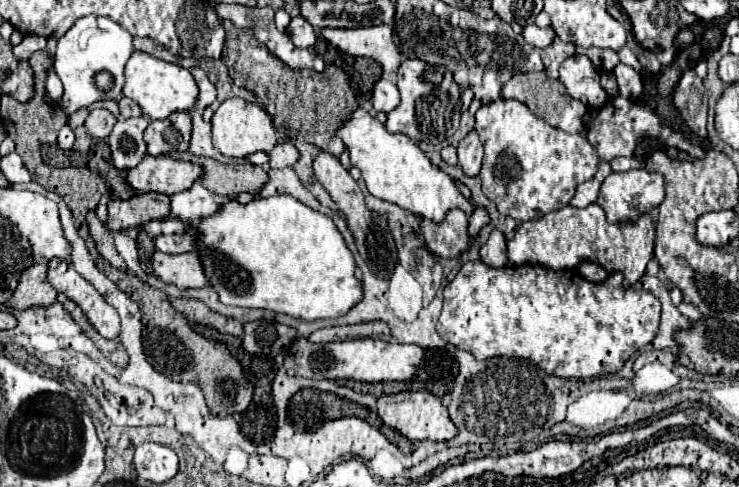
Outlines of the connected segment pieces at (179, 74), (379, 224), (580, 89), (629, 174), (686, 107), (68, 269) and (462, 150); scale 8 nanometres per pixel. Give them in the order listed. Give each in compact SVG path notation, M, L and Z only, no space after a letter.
M135 51L131 55L131 59L127 61L125 77L127 81L123 87L123 95L133 99L143 109L143 115L147 115L151 121L167 119L171 113L177 111L189 111L199 97L199 87L189 69L155 59L153 55L147 55L143 51Z
M319 151L319 155L313 161L313 171L315 171L315 179L329 191L331 199L337 203L337 209L345 215L347 225L355 237L355 245L357 245L359 255L365 259L365 263L369 265L369 269L375 275L389 279L391 269L395 269L395 265L397 265L397 249L395 249L395 241L389 231L387 219L371 209L367 209L365 197L363 197L357 181L349 175L349 171L341 165L341 161L335 155L331 155L327 151Z
M585 55L565 59L559 67L559 81L573 99L583 101L589 107L599 109L607 103L607 93L599 83L599 73Z
M631 169L625 173L611 173L599 191L597 205L601 205L607 213L607 221L621 223L621 221L633 221L639 217L639 213L647 213L649 209L661 205L665 199L665 179L661 173L651 173L647 169Z
M693 69L685 71L675 87L673 103L689 129L699 137L707 137L707 99L709 93L703 87L703 81L695 75Z
M51 259L47 271L49 283L71 301L75 301L83 313L89 317L93 327L107 339L117 339L121 321L119 313L103 299L103 295L85 279L81 277L73 265L65 259Z
M471 131L467 137L463 137L457 145L457 157L459 157L459 167L467 177L479 175L481 161L483 161L483 145L479 141L479 135Z

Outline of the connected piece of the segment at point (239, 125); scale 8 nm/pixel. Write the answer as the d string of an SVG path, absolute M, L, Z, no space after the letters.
M241 97L223 101L219 105L219 109L213 113L211 125L213 125L213 145L219 153L223 153L227 157L243 159L257 151L271 151L277 145L275 127L273 127L269 113L263 107L259 107L257 103L249 103Z

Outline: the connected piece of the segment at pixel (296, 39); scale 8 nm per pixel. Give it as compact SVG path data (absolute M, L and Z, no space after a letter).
M299 15L299 17L293 17L289 27L287 27L287 33L291 37L291 41L301 47L301 49L307 49L315 43L315 31L313 27Z

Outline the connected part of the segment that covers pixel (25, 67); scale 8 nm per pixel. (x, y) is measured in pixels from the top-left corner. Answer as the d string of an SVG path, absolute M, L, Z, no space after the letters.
M19 61L17 69L1 83L1 91L15 97L19 103L27 103L35 97L33 69L29 61Z

